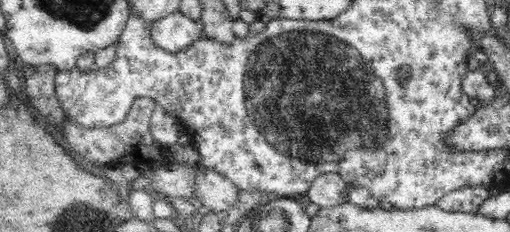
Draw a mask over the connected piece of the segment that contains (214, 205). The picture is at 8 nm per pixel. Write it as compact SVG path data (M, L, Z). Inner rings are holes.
M201 165L199 171L196 171L196 177L193 199L200 200L203 211L217 214L232 209L232 205L238 203L240 191L232 181L228 180L228 177Z

